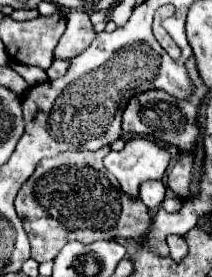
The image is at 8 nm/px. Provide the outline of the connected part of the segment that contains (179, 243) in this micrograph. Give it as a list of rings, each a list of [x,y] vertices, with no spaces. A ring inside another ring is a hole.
[[[168,236],[168,246],[170,246],[170,258],[172,260],[184,260],[188,254],[188,244],[184,236]]]

